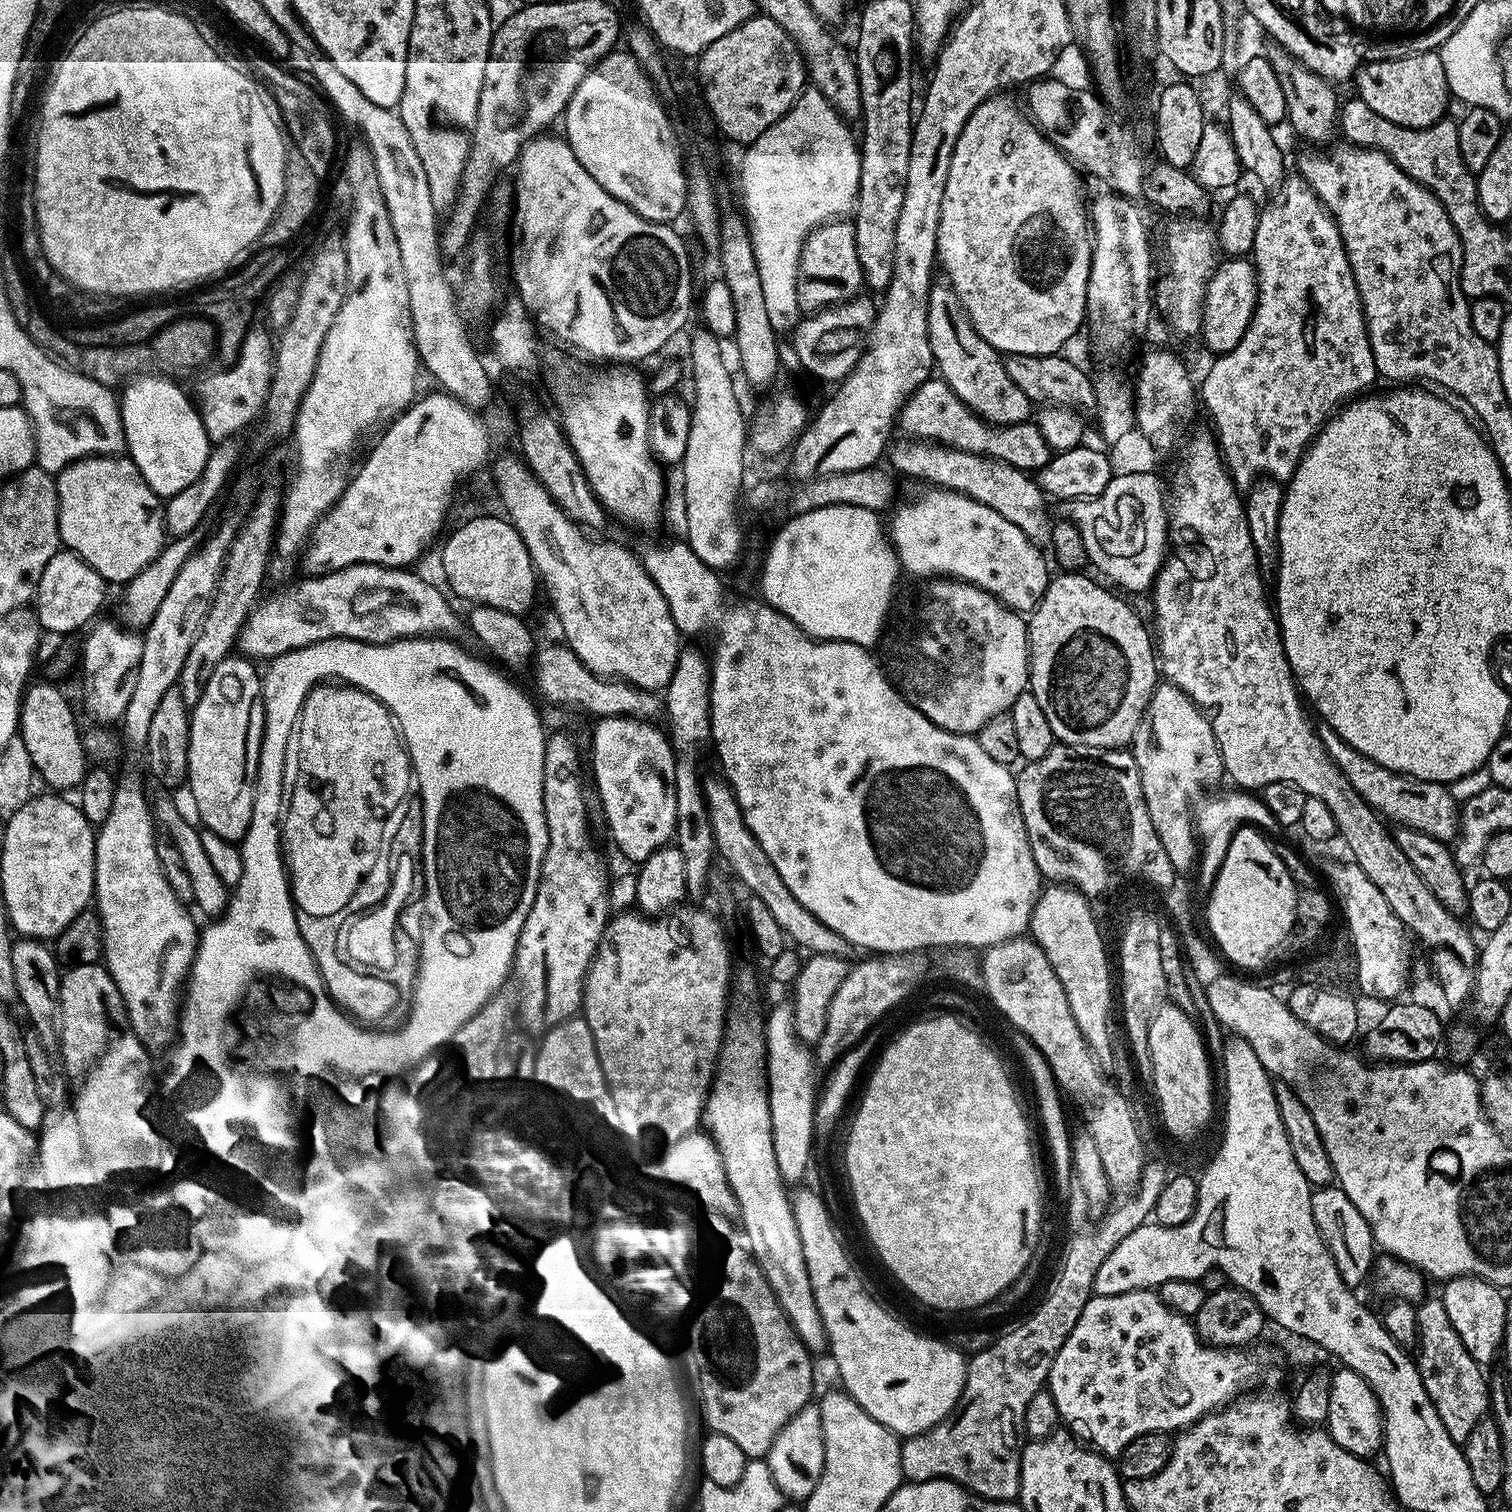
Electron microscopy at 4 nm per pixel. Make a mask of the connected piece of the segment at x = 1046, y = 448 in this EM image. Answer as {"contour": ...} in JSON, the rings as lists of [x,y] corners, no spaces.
{"contour":[[[929,378],[925,384],[918,386],[918,390],[914,390],[914,394],[900,411],[898,428],[904,431],[901,433],[905,437],[944,444],[947,448],[973,452],[979,456],[989,456],[1029,474],[1035,474],[1046,467],[1054,455],[1039,423],[1027,419],[1020,424],[990,424],[969,410],[962,398],[958,398],[958,394],[950,390],[947,382],[939,378]]]}

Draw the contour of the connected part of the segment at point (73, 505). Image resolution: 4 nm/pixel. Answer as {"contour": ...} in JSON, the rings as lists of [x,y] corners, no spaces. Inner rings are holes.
{"contour":[[[127,455],[84,456],[67,464],[55,473],[56,481],[56,525],[60,531],[61,545],[67,551],[81,556],[88,565],[109,585],[124,586],[135,578],[144,567],[158,558],[166,545],[164,531],[164,504],[161,497],[142,478],[136,463]]]}

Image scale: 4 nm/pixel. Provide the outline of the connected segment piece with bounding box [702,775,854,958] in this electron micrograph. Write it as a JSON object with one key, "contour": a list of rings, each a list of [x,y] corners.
{"contour":[[[705,775],[703,777],[704,801],[708,807],[710,826],[714,830],[716,850],[719,859],[721,861],[724,859],[728,863],[727,871],[736,880],[740,879],[749,888],[747,891],[751,895],[762,898],[762,903],[774,913],[778,926],[782,926],[785,937],[791,943],[793,940],[797,944],[793,944],[797,949],[808,954],[817,952],[845,958],[851,957],[851,952],[854,952],[853,945],[848,944],[846,938],[842,938],[842,934],[834,934],[834,930],[830,930],[830,926],[818,922],[818,918],[814,918],[814,914],[810,914],[810,910],[806,910],[806,906],[802,906],[802,902],[798,902],[798,898],[794,898],[794,894],[790,894],[786,882],[782,882],[778,870],[774,870],[774,862],[770,862],[770,858],[766,858],[766,850],[762,850],[762,846],[758,842],[758,838],[754,838],[750,826],[746,826],[746,818],[742,818],[742,810],[738,806],[731,784],[719,775],[716,776]]]}

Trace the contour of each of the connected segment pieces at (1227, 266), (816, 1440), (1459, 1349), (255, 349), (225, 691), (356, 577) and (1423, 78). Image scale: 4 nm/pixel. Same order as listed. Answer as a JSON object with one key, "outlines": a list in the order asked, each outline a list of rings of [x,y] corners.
{"outlines":[[[[1224,258],[1217,263],[1204,295],[1200,336],[1212,354],[1229,352],[1242,342],[1246,326],[1256,309],[1256,265],[1248,258]]],[[[809,1406],[798,1410],[798,1414],[792,1416],[784,1429],[776,1435],[766,1461],[778,1490],[785,1498],[792,1502],[804,1502],[822,1478],[825,1458],[826,1442],[822,1434],[822,1414],[819,1407]]],[[[1425,1298],[1416,1304],[1418,1318],[1418,1353],[1415,1357],[1416,1367],[1420,1370],[1420,1377],[1426,1386],[1426,1394],[1430,1394],[1430,1402],[1434,1402],[1434,1410],[1438,1410],[1438,1418],[1442,1418],[1442,1426],[1446,1426],[1446,1434],[1454,1438],[1454,1442],[1463,1446],[1466,1438],[1470,1438],[1470,1430],[1478,1426],[1480,1420],[1485,1419],[1490,1412],[1490,1384],[1484,1380],[1485,1369],[1470,1358],[1466,1346],[1462,1346],[1462,1338],[1458,1338],[1458,1330],[1450,1326],[1450,1317],[1446,1315],[1446,1306],[1443,1299]]],[[[260,326],[253,327],[242,342],[235,364],[206,377],[197,386],[194,403],[209,441],[231,440],[237,435],[235,432],[242,431],[255,416],[256,420],[261,415],[272,382],[273,359],[273,337],[268,337]]],[[[230,654],[218,662],[218,670],[210,674],[202,698],[190,710],[188,722],[188,779],[186,785],[198,802],[200,823],[220,838],[233,842],[243,840],[250,826],[250,814],[254,806],[256,774],[260,770],[260,743],[264,737],[264,693],[262,676],[251,659],[240,654]]],[[[360,563],[324,575],[309,575],[273,596],[265,595],[248,613],[239,632],[239,651],[253,661],[268,662],[273,656],[330,638],[388,644],[411,636],[455,637],[456,627],[462,624],[461,617],[460,620],[456,617],[447,598],[434,585],[412,572],[407,567],[384,568]]],[[[1439,51],[1410,52],[1406,58],[1365,63],[1354,77],[1355,84],[1359,100],[1398,126],[1425,128],[1445,119],[1450,93]]]]}

